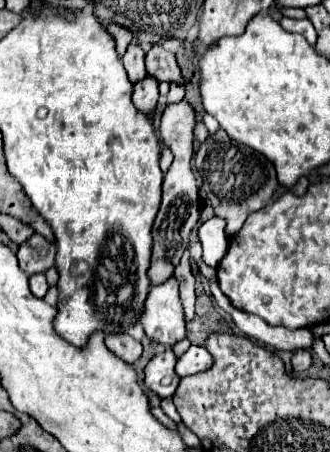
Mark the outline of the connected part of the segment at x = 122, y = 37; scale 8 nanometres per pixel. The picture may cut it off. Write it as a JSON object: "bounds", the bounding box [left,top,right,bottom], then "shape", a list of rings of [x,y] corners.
{"bounds":[106,23,132,57],"shape":[[[108,23],[106,29],[108,29],[110,35],[114,37],[114,41],[116,41],[116,51],[118,51],[118,55],[122,57],[122,55],[126,53],[128,43],[132,41],[132,31],[126,31],[126,27],[118,27],[118,23]]]}

